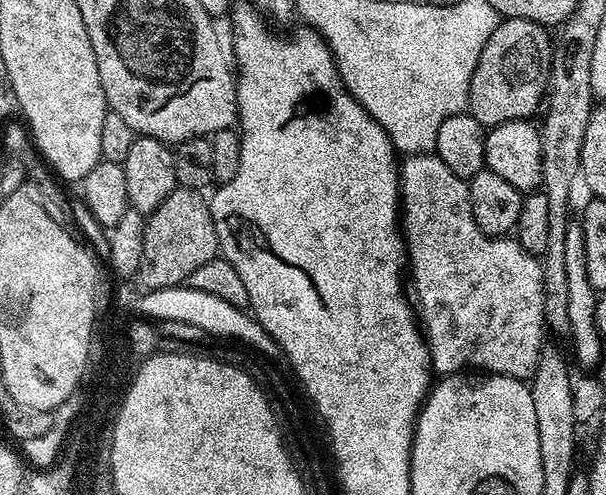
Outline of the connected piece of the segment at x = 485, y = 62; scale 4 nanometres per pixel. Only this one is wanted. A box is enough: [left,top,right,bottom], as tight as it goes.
[467,18,553,130]

